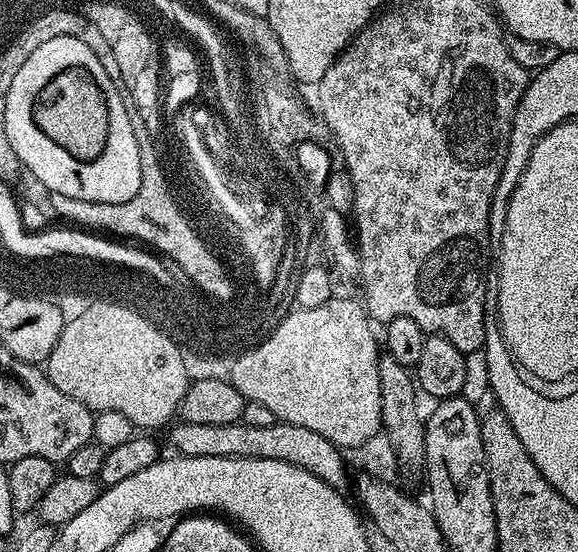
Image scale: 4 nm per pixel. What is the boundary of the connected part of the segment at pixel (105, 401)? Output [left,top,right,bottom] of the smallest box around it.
[46,301,187,430]

